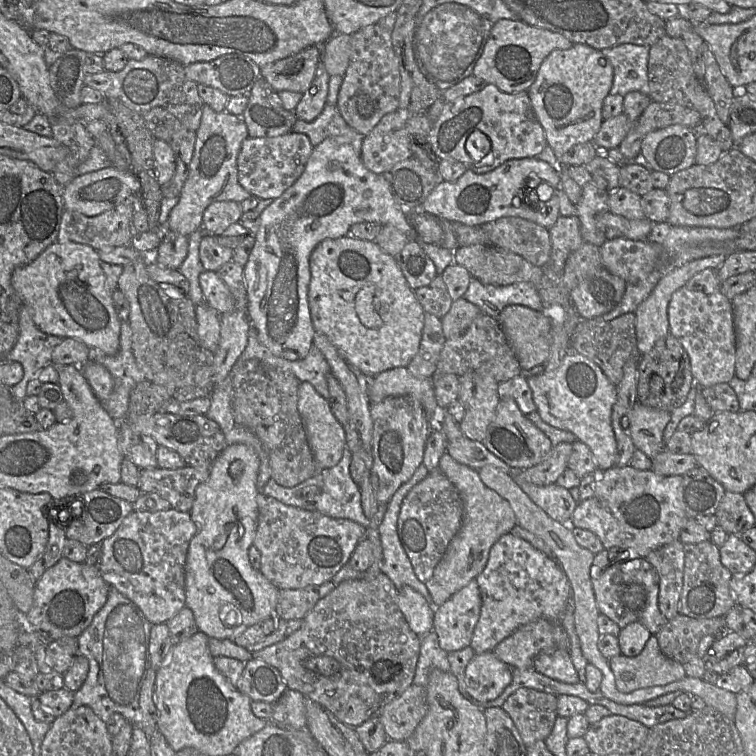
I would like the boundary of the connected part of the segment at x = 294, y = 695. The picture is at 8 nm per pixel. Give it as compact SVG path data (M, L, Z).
M287 689L283 695L273 703L271 721L292 729L306 728L306 700L299 691Z

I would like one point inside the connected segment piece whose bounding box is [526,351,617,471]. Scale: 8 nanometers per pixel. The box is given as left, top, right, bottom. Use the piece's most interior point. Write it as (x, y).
(577, 396)

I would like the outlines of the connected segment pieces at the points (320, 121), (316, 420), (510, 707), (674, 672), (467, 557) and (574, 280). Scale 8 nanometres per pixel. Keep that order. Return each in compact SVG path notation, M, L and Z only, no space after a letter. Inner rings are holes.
M327 103L314 121L297 119L292 131L305 134L314 147L326 138L333 138L338 143L351 145L357 154L361 154L364 135L345 122L336 105Z
M301 382L298 387L298 411L320 469L337 465L346 446L346 433L334 416L329 400L321 396L311 383Z
M531 688L516 690L502 709L513 720L526 746L545 741L558 717L557 696Z
M651 635L639 655L627 657L621 654L608 659L608 662L616 687L623 693L666 685L687 676L683 665L661 651L655 635Z
M447 452L439 460L438 469L457 488L464 513L461 528L450 541L431 577L425 582L435 607L443 604L455 592L475 579L484 570L492 546L517 525L509 502L483 483L478 470L457 462Z
M588 242L568 256L562 280L581 319L592 319L610 312L621 301L626 289L625 281L611 274L603 265L600 248Z

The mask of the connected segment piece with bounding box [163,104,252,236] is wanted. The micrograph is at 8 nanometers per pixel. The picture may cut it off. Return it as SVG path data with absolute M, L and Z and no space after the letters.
M204 105L187 179L179 195L178 203L170 211L167 227L163 231L173 231L189 236L202 228L203 213L213 202L242 202L252 196L238 182L237 157L242 142L248 138L245 122L239 116L228 112L216 112Z

